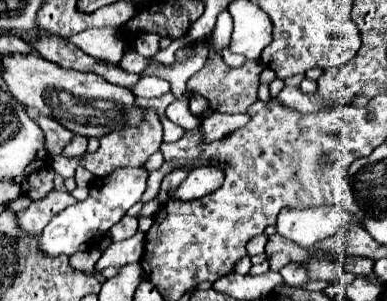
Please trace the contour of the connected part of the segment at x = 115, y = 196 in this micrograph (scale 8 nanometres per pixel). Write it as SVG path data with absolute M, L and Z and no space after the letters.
M121 167L103 179L95 179L95 183L89 187L89 197L85 201L79 201L63 209L47 223L47 227L41 231L37 239L39 251L47 257L59 257L73 255L77 251L87 251L89 247L99 243L105 231L111 229L129 207L141 201L147 177L149 173L143 167Z

